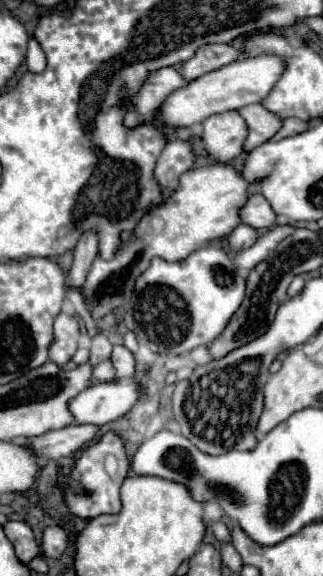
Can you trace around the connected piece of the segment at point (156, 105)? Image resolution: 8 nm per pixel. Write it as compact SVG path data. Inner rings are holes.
M164 67L160 71L152 73L146 79L146 83L142 85L142 89L138 91L136 101L134 101L140 119L154 121L158 117L158 111L160 111L162 103L166 101L166 97L186 85L188 85L188 81L174 67Z

